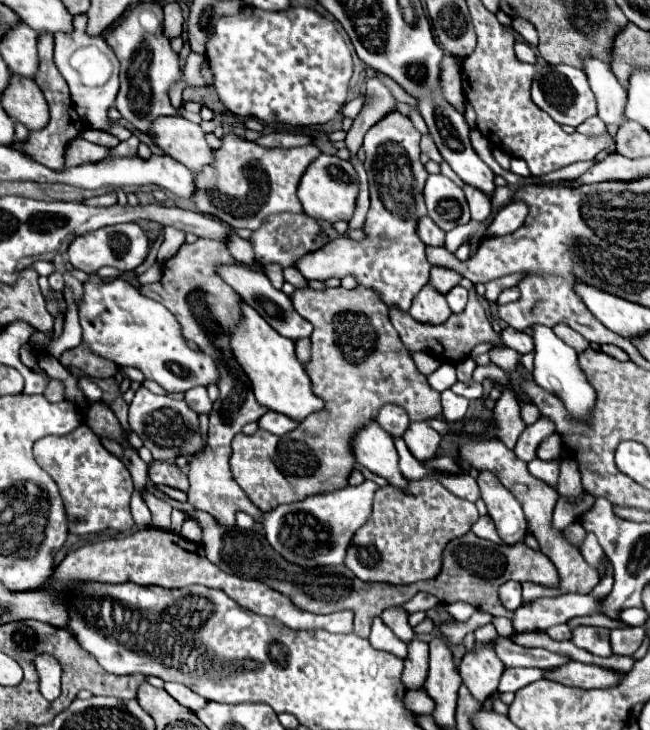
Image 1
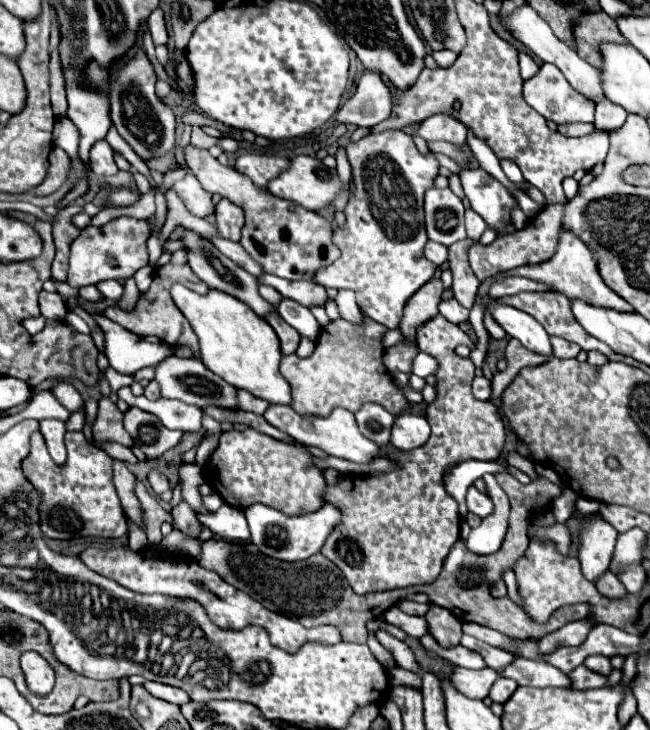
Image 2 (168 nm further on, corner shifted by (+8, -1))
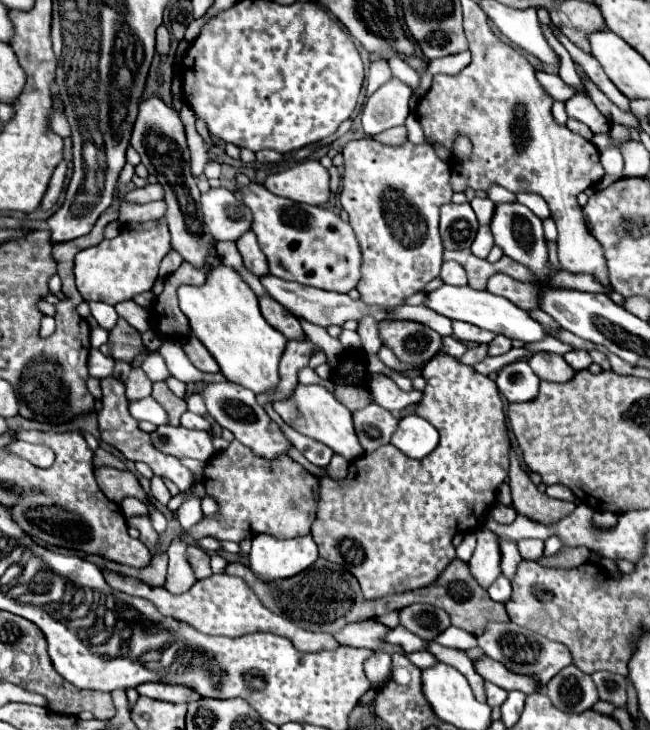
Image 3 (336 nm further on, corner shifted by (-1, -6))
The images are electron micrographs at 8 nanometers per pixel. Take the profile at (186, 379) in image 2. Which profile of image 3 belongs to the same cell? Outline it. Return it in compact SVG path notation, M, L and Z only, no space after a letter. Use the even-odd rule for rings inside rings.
M223 381L223 383L209 383L201 395L205 397L205 405L209 415L223 427L229 429L237 441L247 445L257 457L263 457L267 461L275 461L277 457L287 455L287 449L291 447L291 441L285 437L281 427L271 421L271 417L265 413L265 409L255 401L255 393L249 389L243 389L241 385Z

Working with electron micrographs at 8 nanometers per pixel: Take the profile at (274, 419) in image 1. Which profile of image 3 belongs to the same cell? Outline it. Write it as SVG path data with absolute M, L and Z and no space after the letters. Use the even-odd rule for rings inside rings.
M297 385L293 395L289 395L283 401L275 401L273 407L289 427L293 427L295 431L299 431L307 437L313 437L313 439L325 443L337 455L343 455L347 461L353 461L363 455L363 447L359 445L355 429L353 429L351 411L343 403L339 403L327 387L323 387L323 385Z

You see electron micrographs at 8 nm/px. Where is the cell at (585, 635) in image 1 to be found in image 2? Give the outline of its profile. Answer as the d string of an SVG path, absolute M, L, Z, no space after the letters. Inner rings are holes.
M588 656L588 658L584 660L584 664L586 664L590 670L600 672L600 674L610 674L610 670L612 670L612 664L610 664L610 660L608 660L606 656Z

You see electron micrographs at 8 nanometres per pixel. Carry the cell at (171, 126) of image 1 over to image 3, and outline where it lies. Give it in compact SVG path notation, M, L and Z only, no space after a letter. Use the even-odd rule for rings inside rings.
M249 183L247 187L237 185L237 189L243 193L245 205L253 211L253 233L275 277L335 293L349 293L357 287L361 277L361 249L349 223L325 207L277 197L257 183Z

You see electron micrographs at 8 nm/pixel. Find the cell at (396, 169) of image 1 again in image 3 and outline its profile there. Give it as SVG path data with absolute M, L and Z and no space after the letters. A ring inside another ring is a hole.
M371 137L349 141L343 147L345 169L341 177L339 201L343 209L349 213L349 223L359 239L363 251L363 267L361 281L357 291L361 299L369 305L381 307L399 307L403 301L421 291L423 285L439 277L443 265L443 245L439 237L439 207L451 201L451 185L449 185L449 165L441 161L431 145L413 145L405 141L403 145L383 145Z

